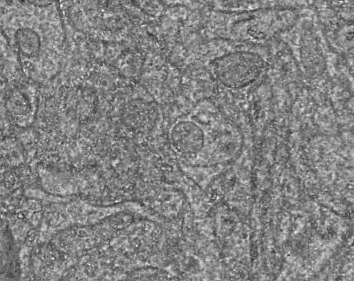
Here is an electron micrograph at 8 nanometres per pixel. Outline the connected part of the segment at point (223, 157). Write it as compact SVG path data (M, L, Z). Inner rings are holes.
M206 97L196 103L189 113L171 122L167 138L177 159L192 166L229 164L238 156L243 143L243 135L238 126Z

